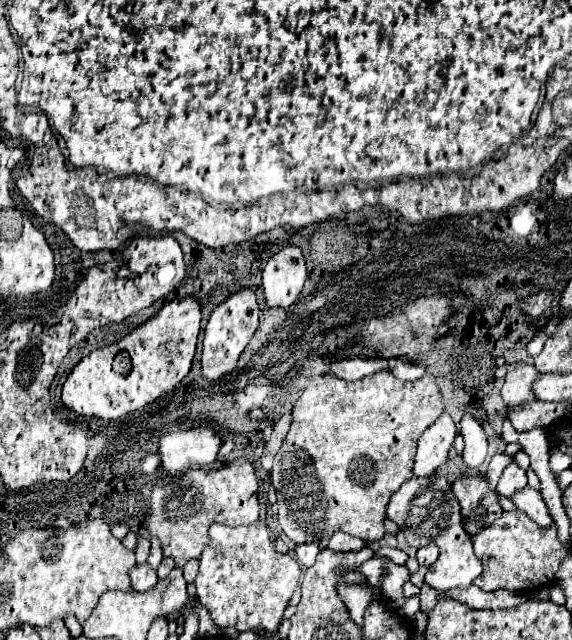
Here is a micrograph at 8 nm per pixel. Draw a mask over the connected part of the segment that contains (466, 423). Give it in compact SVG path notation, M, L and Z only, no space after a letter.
M464 415L458 427L460 427L460 435L464 437L464 443L466 443L462 459L470 469L478 469L484 463L486 453L488 453L486 433L472 415Z

